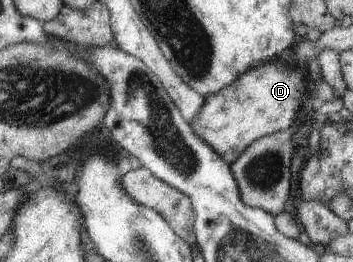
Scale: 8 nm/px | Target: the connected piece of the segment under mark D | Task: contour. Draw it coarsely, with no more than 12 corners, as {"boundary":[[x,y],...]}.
{"boundary":[[283,57],[203,98],[190,127],[228,164],[293,125],[305,79]]}

